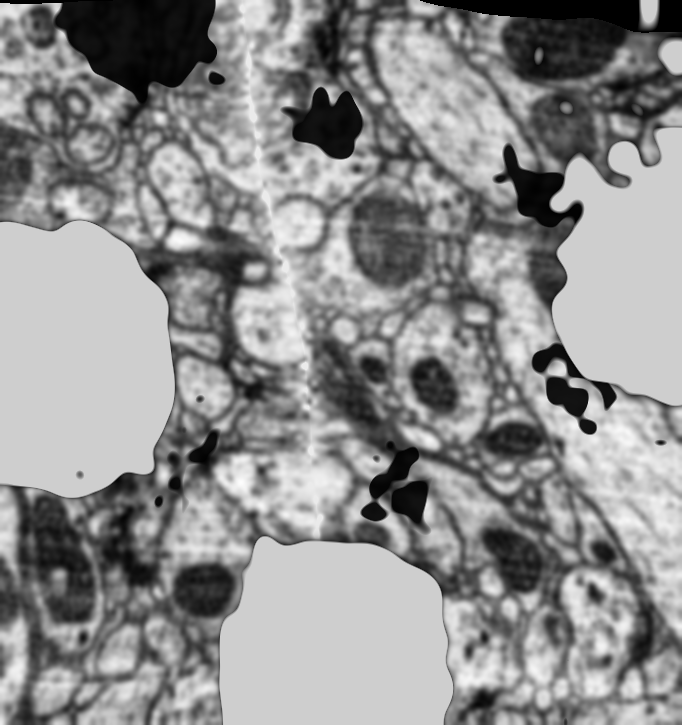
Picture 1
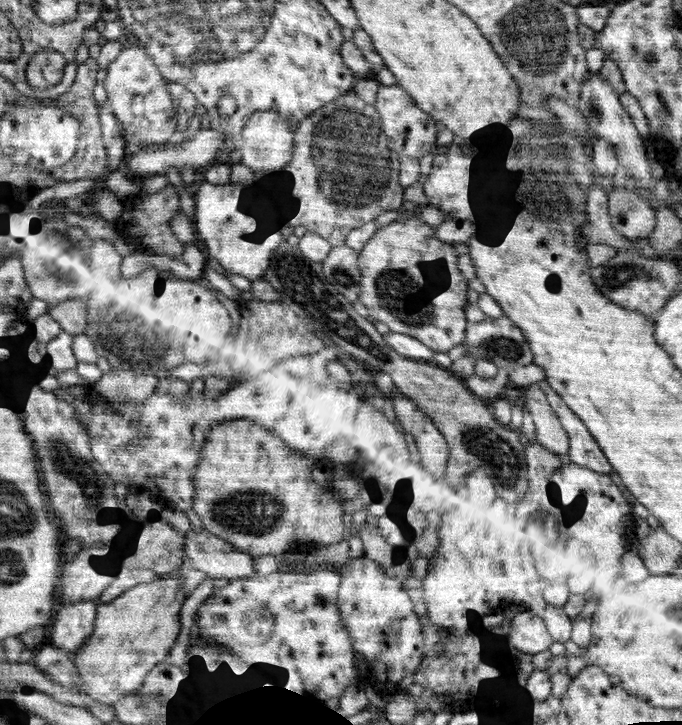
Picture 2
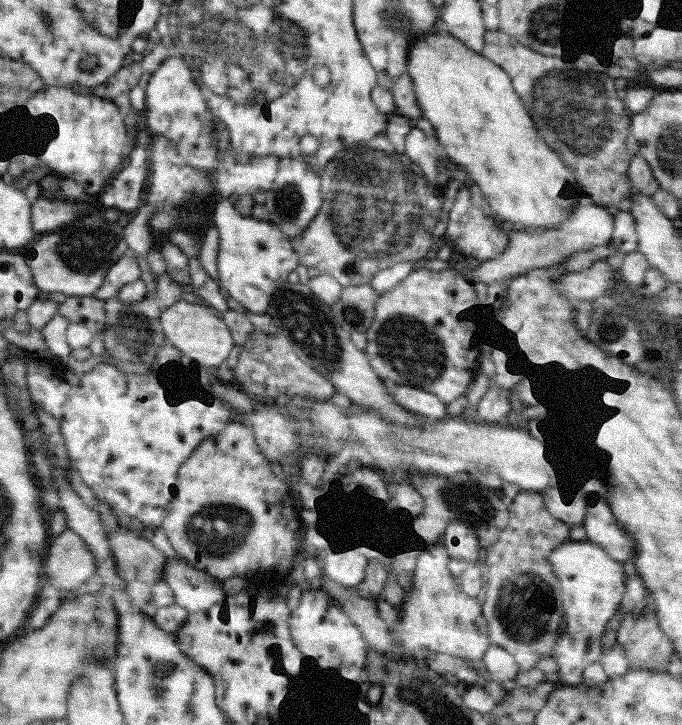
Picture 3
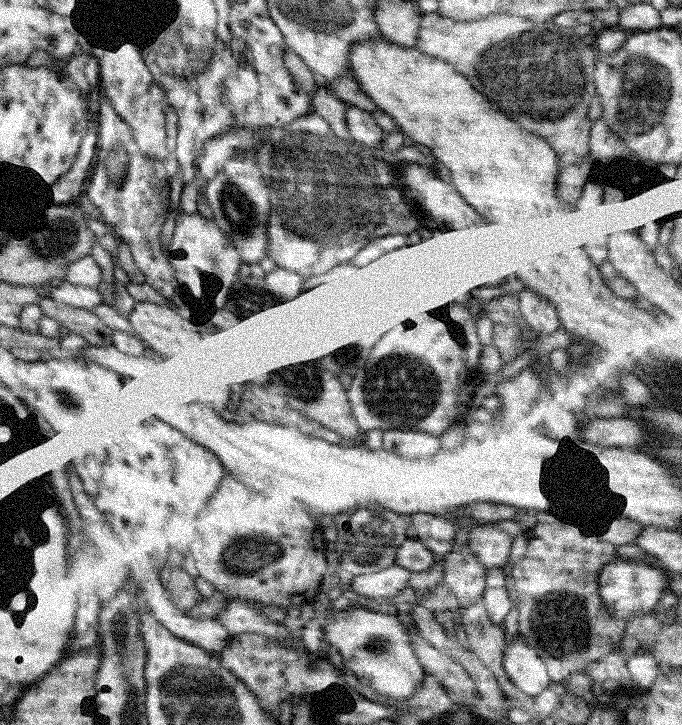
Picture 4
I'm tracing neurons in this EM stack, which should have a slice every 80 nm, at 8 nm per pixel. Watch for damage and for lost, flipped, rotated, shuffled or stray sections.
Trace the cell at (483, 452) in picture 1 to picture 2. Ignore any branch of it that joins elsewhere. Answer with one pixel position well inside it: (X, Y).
(501, 342)

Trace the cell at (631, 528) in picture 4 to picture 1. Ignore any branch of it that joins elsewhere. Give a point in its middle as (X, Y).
(554, 493)

